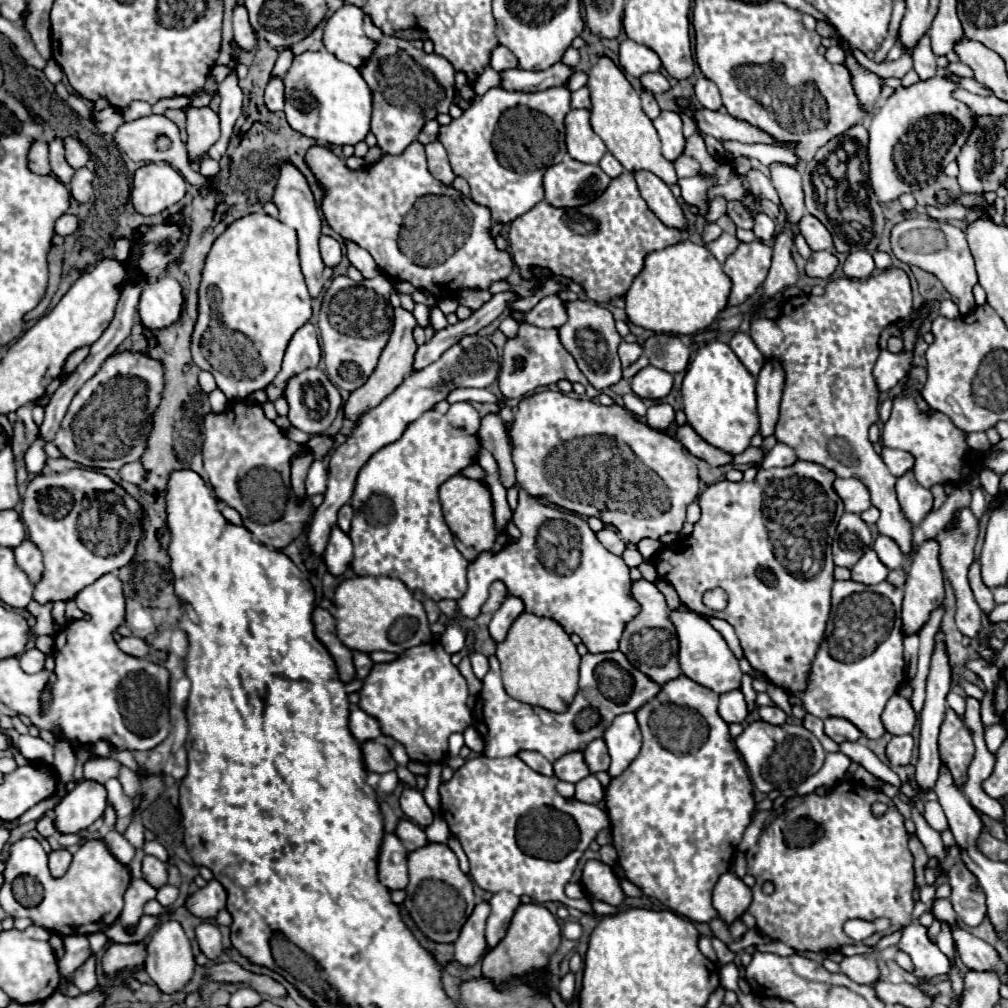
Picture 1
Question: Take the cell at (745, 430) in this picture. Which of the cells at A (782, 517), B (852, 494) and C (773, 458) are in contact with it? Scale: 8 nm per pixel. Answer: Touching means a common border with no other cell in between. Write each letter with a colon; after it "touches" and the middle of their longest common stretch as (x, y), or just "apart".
A: apart
B: apart
C: apart

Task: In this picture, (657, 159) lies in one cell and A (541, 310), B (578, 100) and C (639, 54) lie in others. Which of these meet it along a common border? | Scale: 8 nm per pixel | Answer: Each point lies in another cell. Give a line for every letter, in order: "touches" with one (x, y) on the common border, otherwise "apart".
A: apart
B: touches (589, 95)
C: touches (624, 72)

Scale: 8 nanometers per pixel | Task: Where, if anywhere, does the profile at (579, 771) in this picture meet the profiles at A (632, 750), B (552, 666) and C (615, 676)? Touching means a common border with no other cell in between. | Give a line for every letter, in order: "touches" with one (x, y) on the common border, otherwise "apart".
A: apart
B: apart
C: touches (566, 753)

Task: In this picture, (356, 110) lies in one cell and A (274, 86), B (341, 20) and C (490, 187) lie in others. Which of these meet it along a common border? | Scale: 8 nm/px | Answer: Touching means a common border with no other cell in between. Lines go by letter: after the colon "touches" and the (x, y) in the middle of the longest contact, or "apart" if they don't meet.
A: touches (284, 93)
B: touches (340, 59)
C: apart

